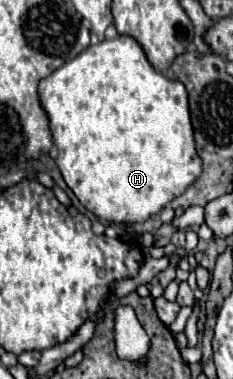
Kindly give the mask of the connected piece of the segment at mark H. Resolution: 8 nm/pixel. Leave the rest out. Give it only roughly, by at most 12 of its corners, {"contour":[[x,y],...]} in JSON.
{"contour":[[134,38],[42,78],[56,164],[100,220],[202,174],[186,88]]}

